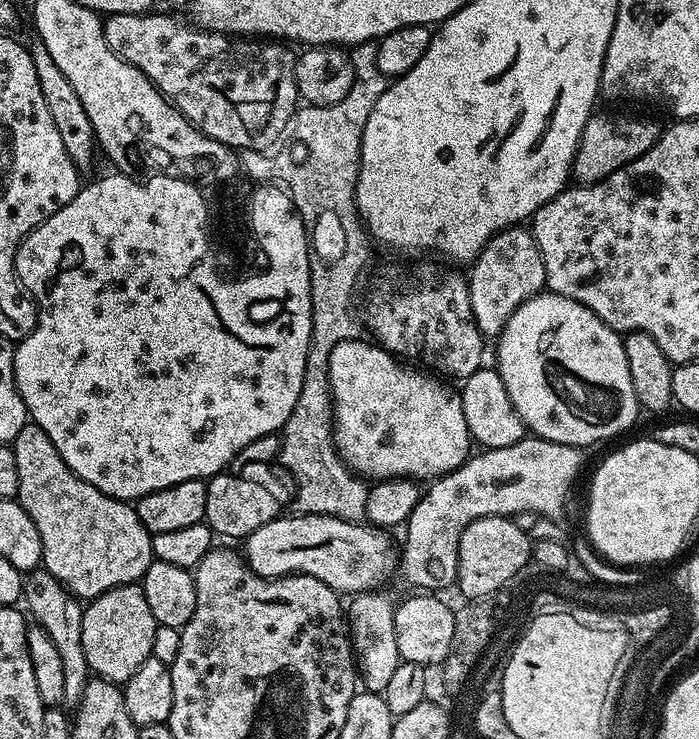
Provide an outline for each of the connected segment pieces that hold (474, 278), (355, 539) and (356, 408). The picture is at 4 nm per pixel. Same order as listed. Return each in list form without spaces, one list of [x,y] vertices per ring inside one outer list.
[[[524,226],[507,228],[494,234],[494,238],[490,238],[490,242],[486,242],[483,250],[471,261],[471,268],[472,273],[466,276],[470,290],[470,310],[474,312],[474,322],[481,336],[485,338],[499,337],[510,314],[514,314],[522,302],[545,287],[542,254],[531,231]]]
[[[281,514],[275,520],[266,522],[266,526],[258,526],[243,541],[242,555],[249,568],[260,576],[275,578],[289,574],[313,576],[326,586],[330,586],[336,593],[355,594],[357,592],[371,592],[379,589],[380,584],[388,576],[388,571],[394,568],[394,548],[387,531],[364,522],[353,522],[334,518],[333,516],[319,516],[318,514]]]
[[[364,339],[343,340],[330,350],[332,441],[344,465],[372,482],[401,478],[428,482],[462,466],[470,455],[470,437],[459,391],[447,388],[443,379],[397,358],[371,339]]]

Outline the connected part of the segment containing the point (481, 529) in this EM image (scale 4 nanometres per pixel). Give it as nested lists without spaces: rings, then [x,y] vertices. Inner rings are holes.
[[[483,516],[472,520],[466,530],[462,530],[462,538],[458,542],[458,550],[454,557],[454,584],[460,587],[465,601],[493,595],[507,589],[508,583],[523,570],[532,560],[533,541],[519,528],[515,519],[507,516]]]

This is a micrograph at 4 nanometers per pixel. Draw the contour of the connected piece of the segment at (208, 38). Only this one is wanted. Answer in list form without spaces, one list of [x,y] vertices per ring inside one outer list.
[[[153,10],[149,13],[139,12],[138,14],[114,14],[105,15],[104,37],[106,46],[114,50],[126,62],[130,62],[135,68],[146,76],[148,81],[164,95],[167,100],[171,100],[176,105],[176,109],[181,112],[202,134],[222,142],[226,147],[233,150],[268,150],[279,141],[284,134],[284,127],[290,123],[292,115],[296,113],[298,107],[298,93],[296,91],[296,56],[291,52],[289,45],[284,42],[249,42],[247,39],[233,36],[227,32],[209,32],[207,28],[201,28],[187,19],[179,20],[176,16],[159,16],[159,11]]]

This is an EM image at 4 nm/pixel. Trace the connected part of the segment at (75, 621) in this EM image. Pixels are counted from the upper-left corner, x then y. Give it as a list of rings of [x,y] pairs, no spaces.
[[[37,570],[27,573],[22,584],[22,604],[27,615],[34,619],[35,627],[41,628],[50,636],[58,650],[62,662],[62,675],[64,679],[64,704],[75,706],[80,703],[82,690],[86,690],[90,679],[86,654],[82,650],[82,604],[71,592],[67,592],[60,585],[60,580],[54,578],[49,572]]]

